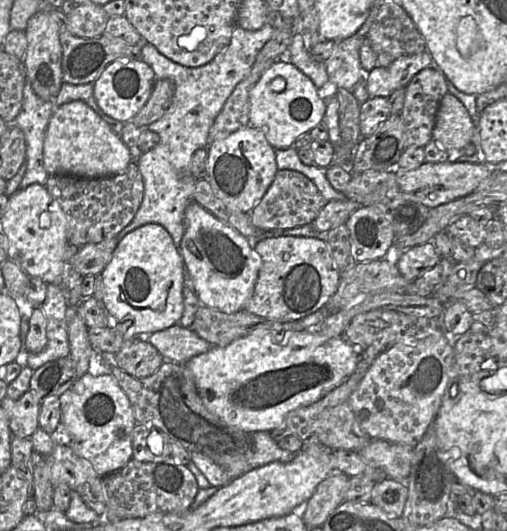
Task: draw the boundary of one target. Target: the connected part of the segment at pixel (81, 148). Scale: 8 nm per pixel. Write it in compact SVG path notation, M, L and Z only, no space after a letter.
M76 100L56 108L45 135L44 168L49 175L102 178L123 173L131 163L129 148L86 103Z

